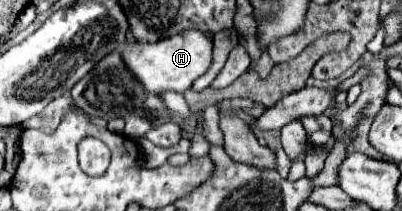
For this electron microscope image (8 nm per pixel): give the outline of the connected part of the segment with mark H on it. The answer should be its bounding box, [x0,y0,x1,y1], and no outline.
[122,30,212,96]

